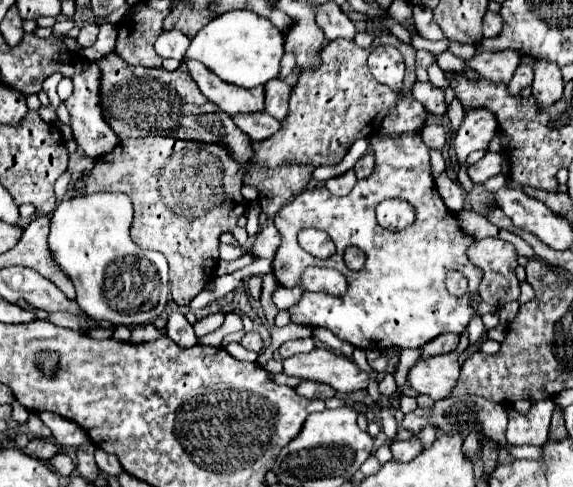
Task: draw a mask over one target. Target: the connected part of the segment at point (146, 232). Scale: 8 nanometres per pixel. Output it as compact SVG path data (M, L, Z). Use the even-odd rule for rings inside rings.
M149 136L123 140L109 154L97 160L97 166L85 180L85 192L123 192L133 200L135 218L131 224L131 240L147 250L161 252L169 262L169 282L173 302L179 306L189 306L189 302L213 280L213 272L219 260L219 236L231 232L237 218L245 214L247 200L241 196L245 170L229 156L229 152L219 144L201 142L181 142L175 138Z

